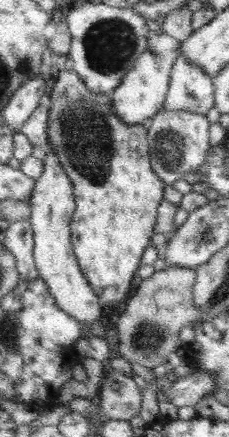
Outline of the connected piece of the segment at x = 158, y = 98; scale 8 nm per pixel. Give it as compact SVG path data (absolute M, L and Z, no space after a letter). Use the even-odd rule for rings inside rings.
M164 31L153 33L148 49L134 62L133 69L125 75L121 85L114 91L111 99L117 115L129 125L140 124L145 119L152 119L164 109L167 102L172 69L182 53L181 42L167 35Z

